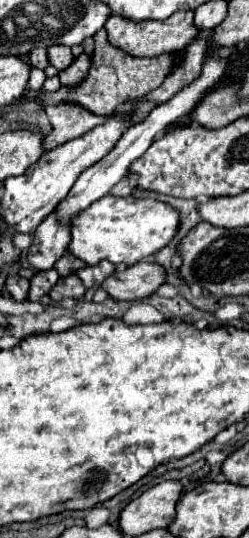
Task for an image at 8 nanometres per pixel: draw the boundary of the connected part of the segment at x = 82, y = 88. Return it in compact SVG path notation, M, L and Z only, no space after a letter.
M101 29L95 35L95 51L93 51L91 69L89 69L89 75L85 77L85 81L79 87L75 87L73 91L61 87L55 93L49 93L49 97L45 97L45 105L55 105L59 101L71 99L71 101L77 101L79 105L83 105L87 111L91 111L95 115L109 115L121 103L125 103L129 99L139 99L147 91L157 89L165 81L165 77L169 75L171 69L173 69L173 55L157 55L157 57L127 55L121 49L113 47L107 41L105 29Z

